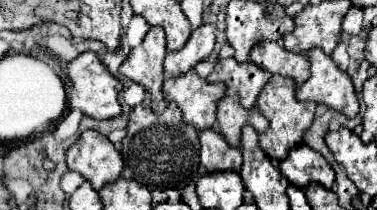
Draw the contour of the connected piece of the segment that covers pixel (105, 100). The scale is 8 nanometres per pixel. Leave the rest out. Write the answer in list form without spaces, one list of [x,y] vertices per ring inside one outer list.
[[[86,51],[86,53],[78,55],[74,61],[70,61],[66,67],[66,75],[72,83],[70,93],[68,93],[70,109],[78,109],[84,115],[94,117],[94,119],[112,119],[122,113],[122,107],[116,99],[118,91],[122,89],[122,83],[108,73],[108,69],[102,65],[102,61],[92,51]]]

